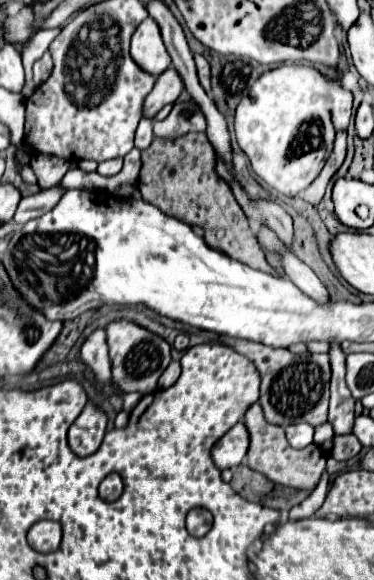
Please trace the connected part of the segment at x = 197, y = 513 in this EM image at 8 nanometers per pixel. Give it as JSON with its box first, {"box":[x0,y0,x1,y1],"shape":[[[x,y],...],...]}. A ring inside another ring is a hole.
{"box":[186,509,212,537],"shape":[[[192,509],[188,513],[188,517],[186,517],[186,527],[188,527],[190,535],[202,537],[212,527],[212,515],[208,511],[204,511],[204,509]]]}

